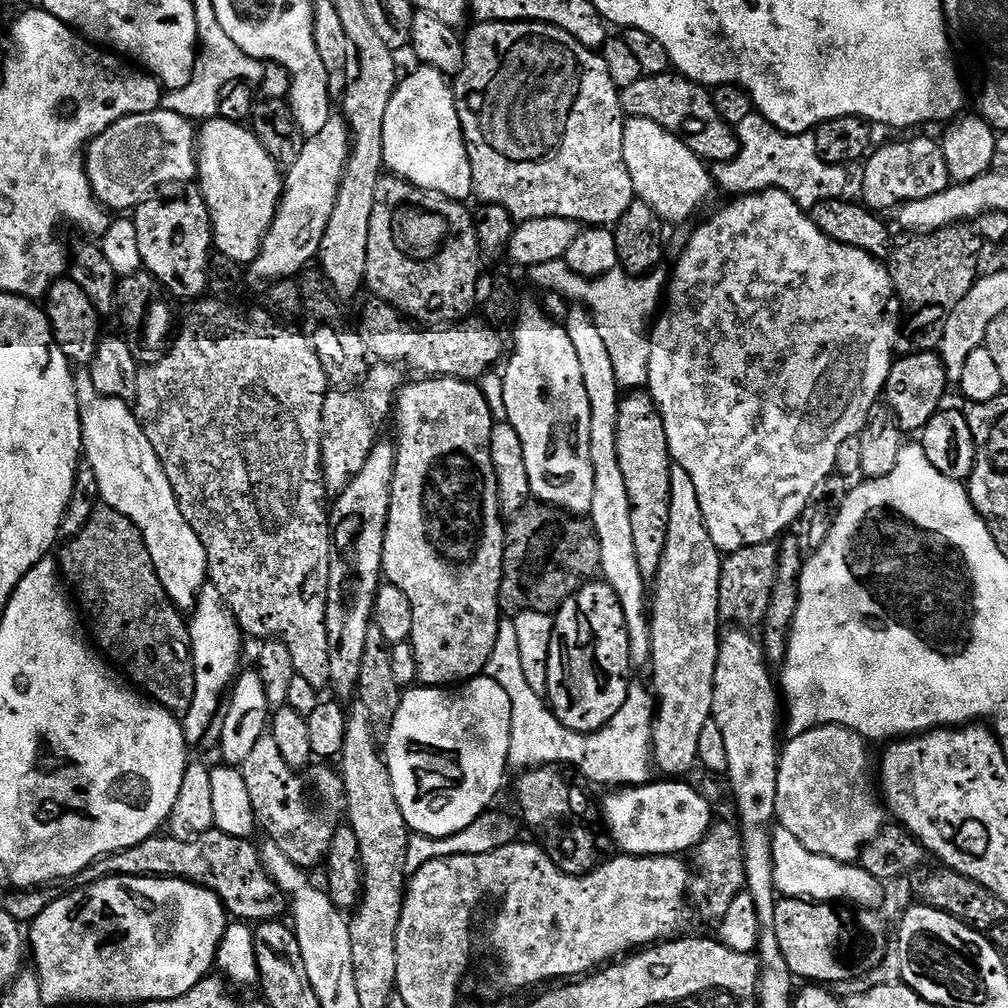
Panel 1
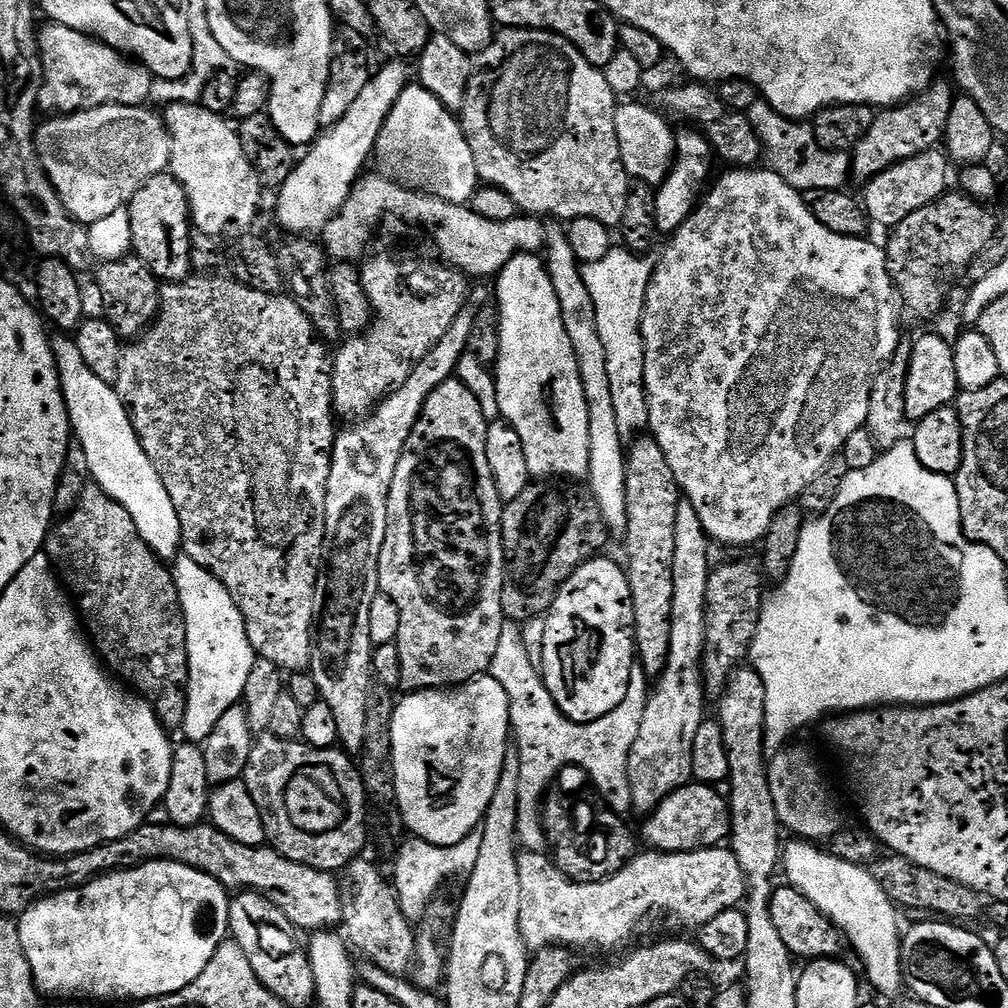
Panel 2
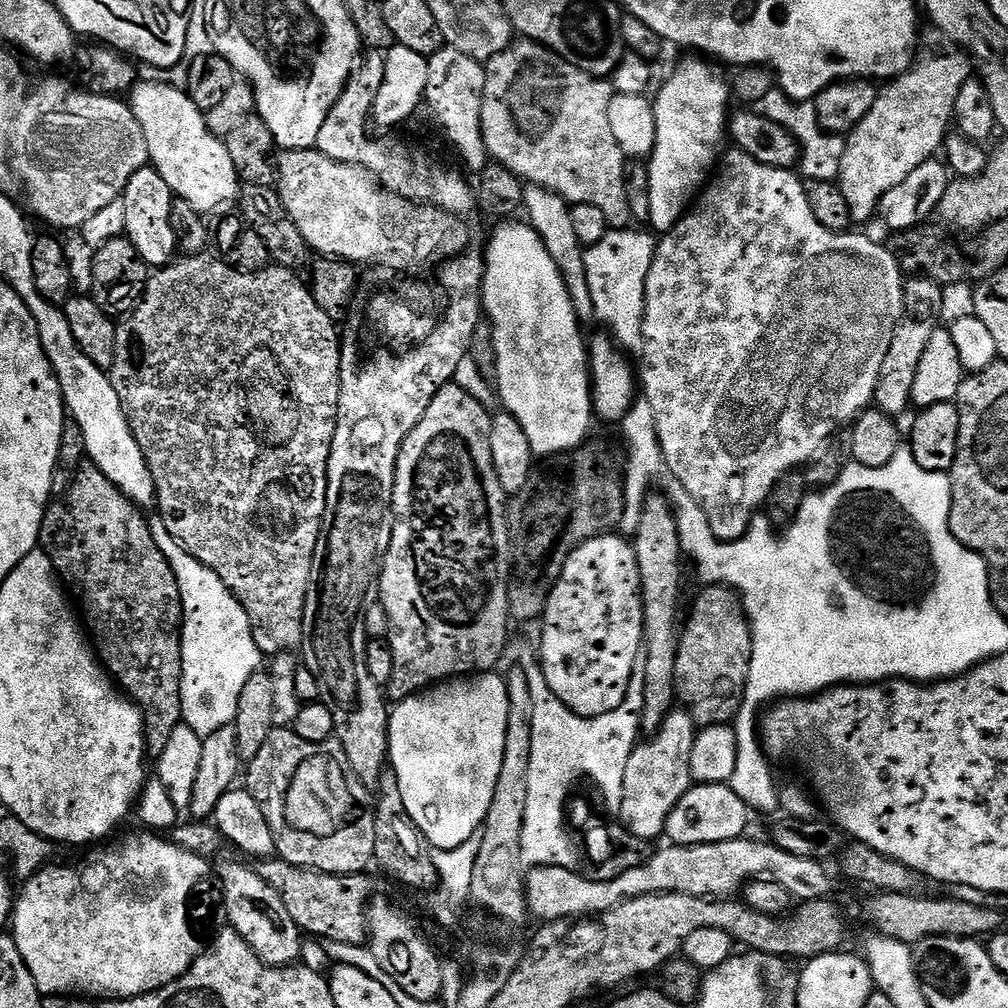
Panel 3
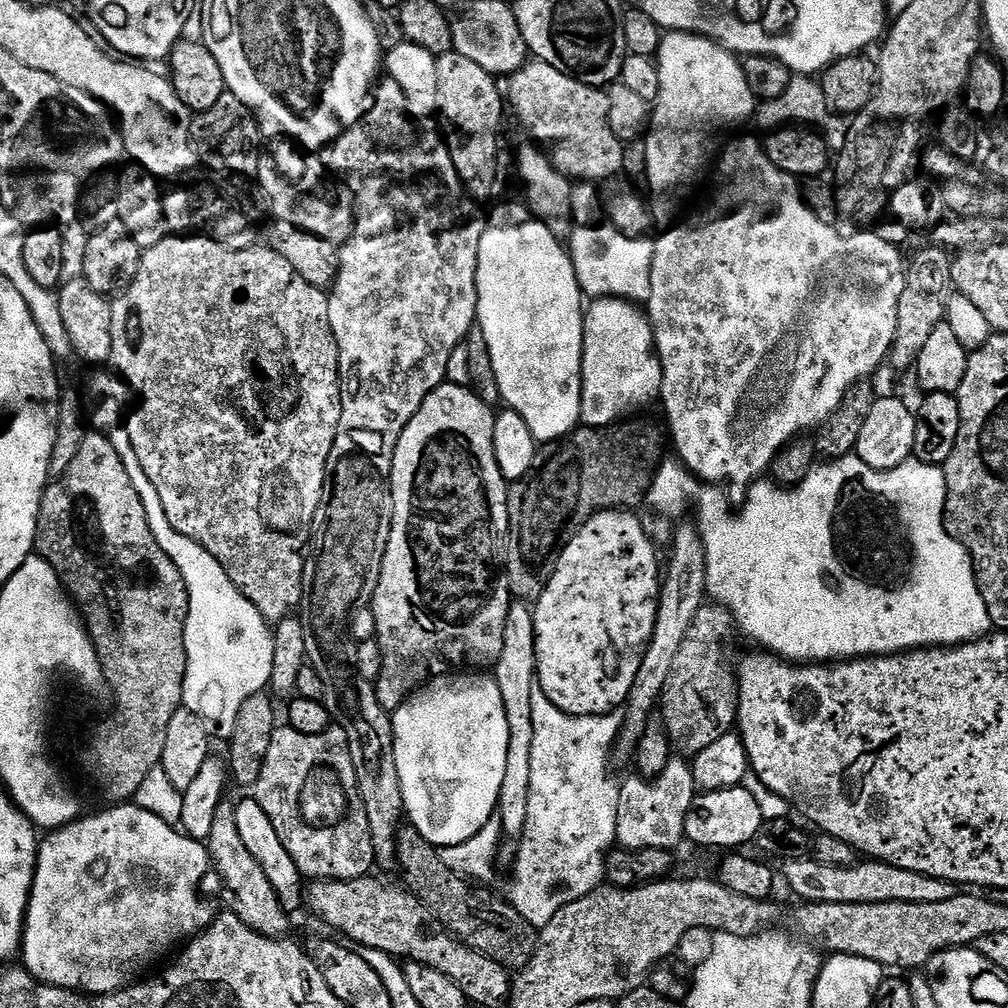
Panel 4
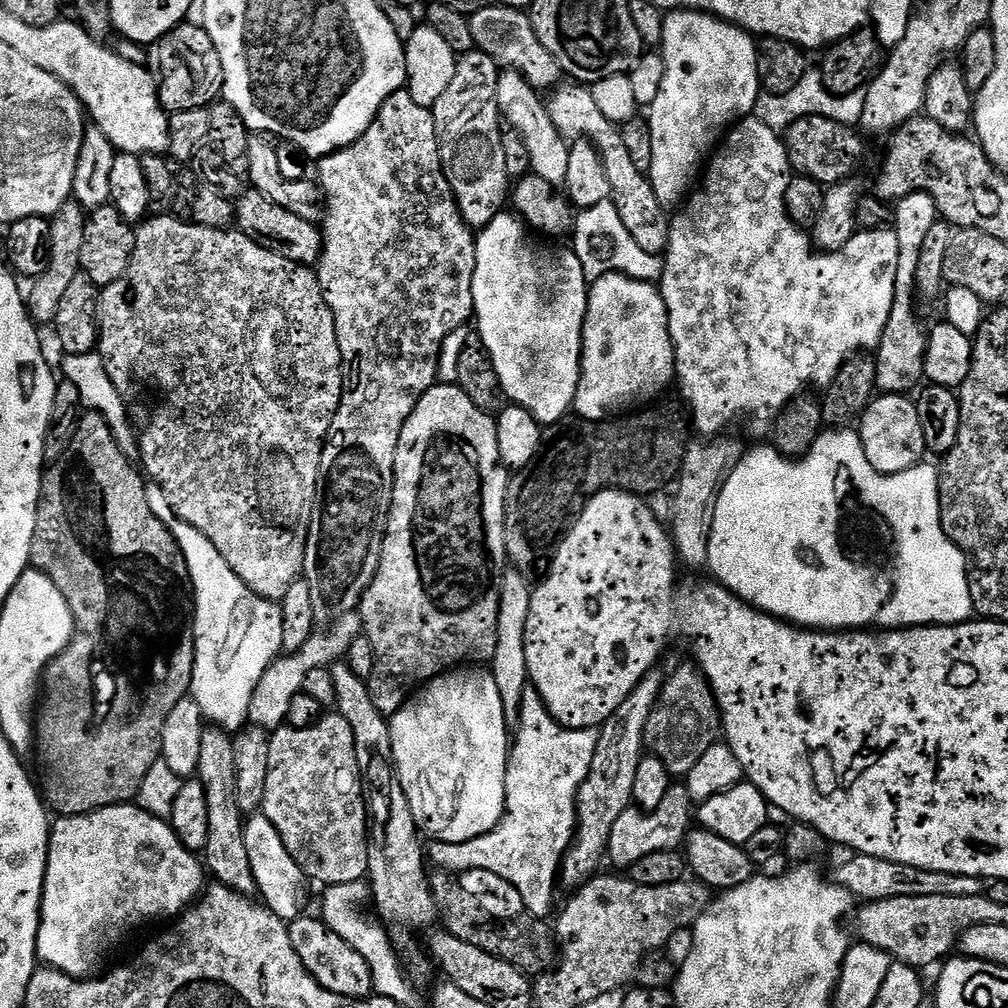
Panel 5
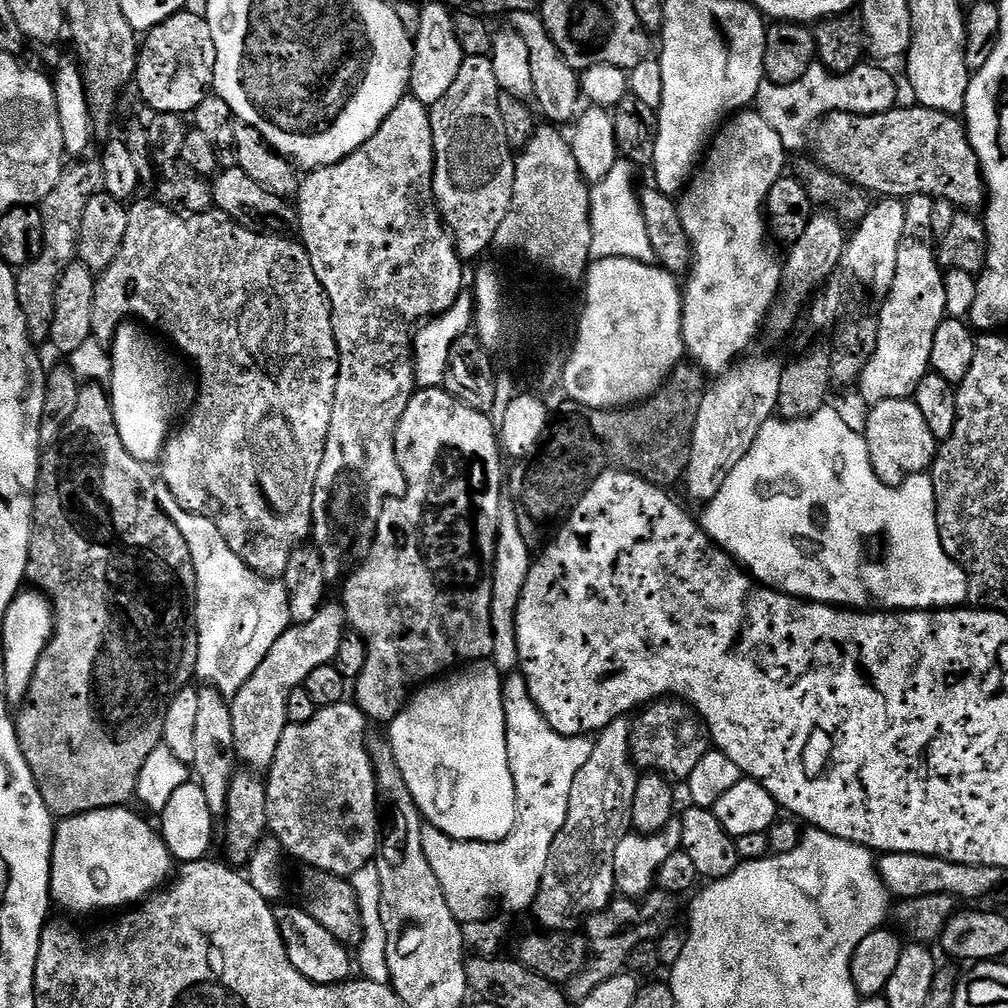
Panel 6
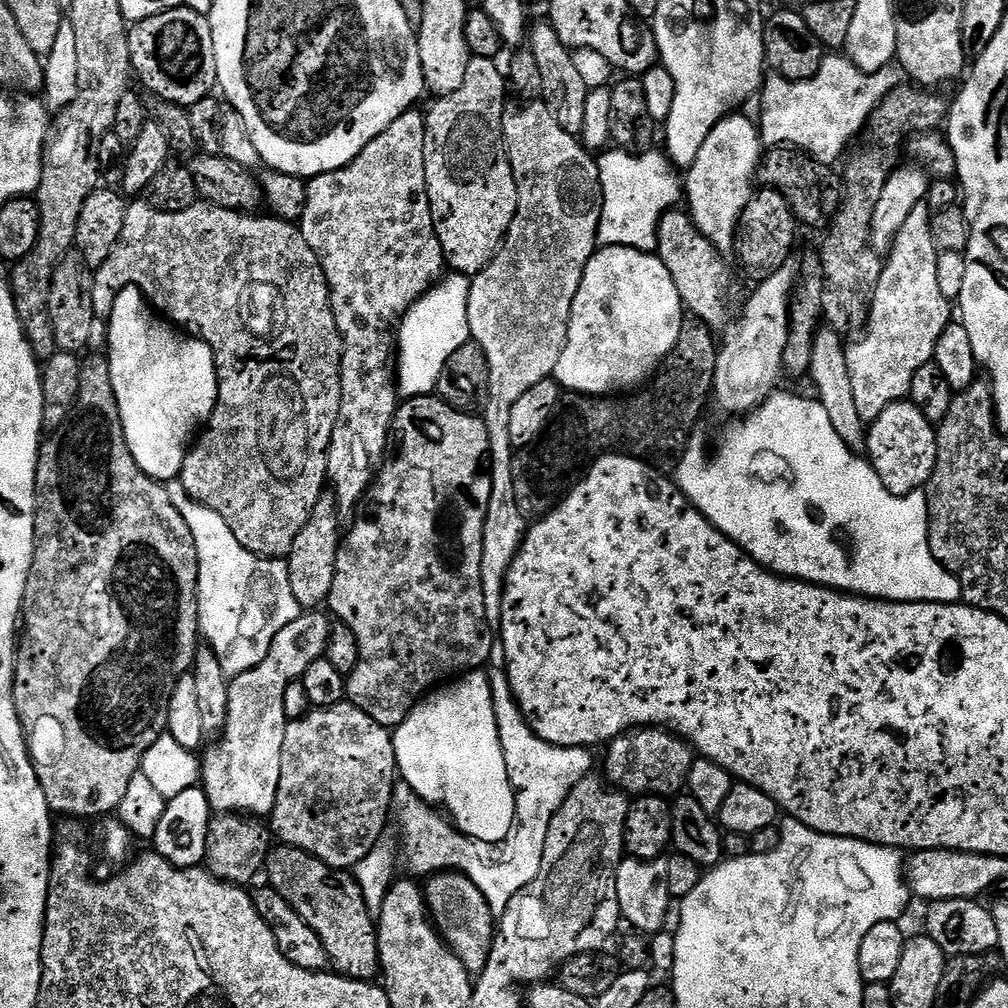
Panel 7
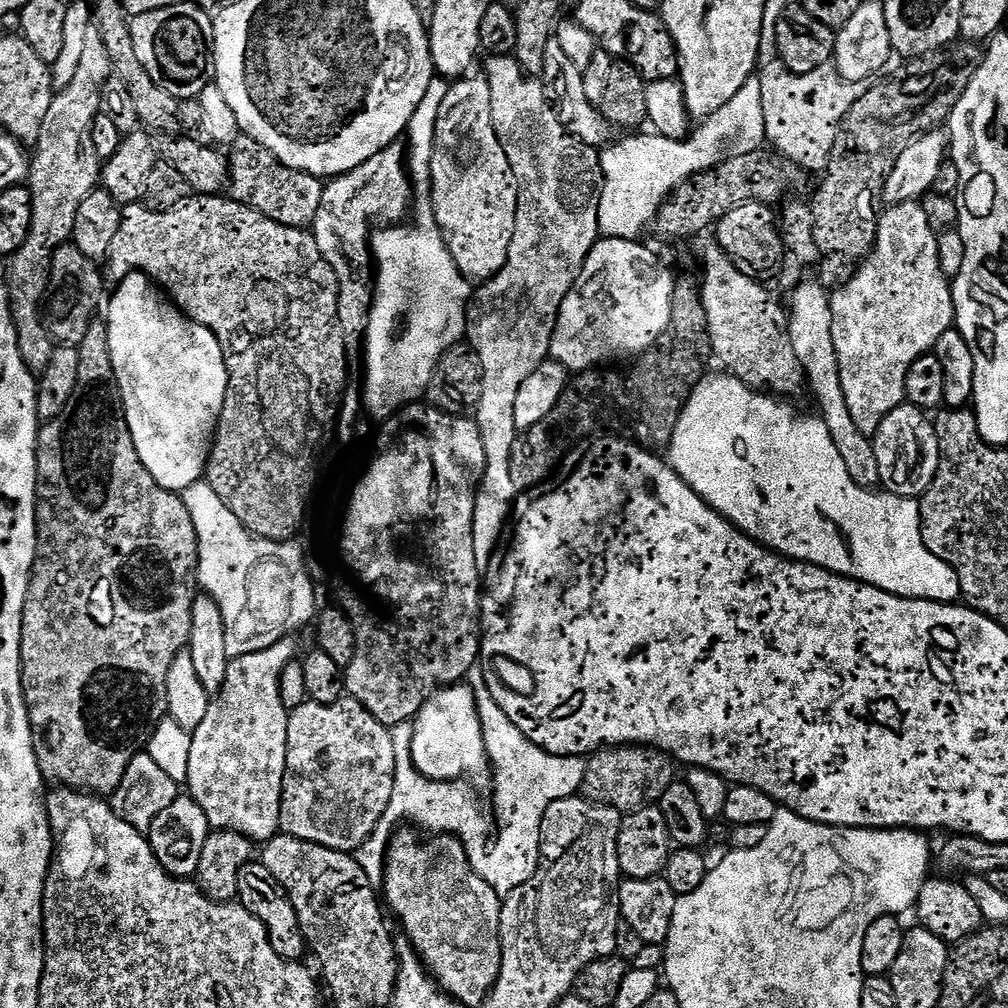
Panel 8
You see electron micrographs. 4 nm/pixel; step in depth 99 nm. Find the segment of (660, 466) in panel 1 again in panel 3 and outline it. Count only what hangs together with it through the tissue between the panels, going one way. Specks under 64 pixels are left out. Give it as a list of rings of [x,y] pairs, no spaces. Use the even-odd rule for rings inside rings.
[[[653,495],[642,510],[642,518],[638,522],[638,530],[631,546],[636,552],[640,567],[640,587],[644,598],[644,643],[642,652],[642,675],[644,677],[644,710],[640,714],[640,727],[645,733],[654,734],[662,726],[662,722],[673,711],[676,700],[676,646],[678,643],[678,624],[676,615],[680,612],[680,539],[676,514],[672,505],[663,495]]]

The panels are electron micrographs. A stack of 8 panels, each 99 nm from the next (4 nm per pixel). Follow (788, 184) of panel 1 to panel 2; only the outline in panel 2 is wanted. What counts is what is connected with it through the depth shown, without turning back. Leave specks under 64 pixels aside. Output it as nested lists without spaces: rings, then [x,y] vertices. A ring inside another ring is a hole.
[[[763,98],[756,99],[746,115],[764,147],[762,160],[767,171],[778,174],[778,178],[785,180],[797,192],[803,194],[810,190],[841,190],[847,185],[844,183],[852,176],[851,155],[846,152],[827,152],[818,146],[811,123],[786,119]]]

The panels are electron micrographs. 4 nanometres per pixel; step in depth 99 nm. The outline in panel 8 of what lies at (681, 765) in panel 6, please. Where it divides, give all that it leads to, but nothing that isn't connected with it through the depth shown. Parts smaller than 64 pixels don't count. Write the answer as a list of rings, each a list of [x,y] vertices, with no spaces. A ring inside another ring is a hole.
[[[617,746],[605,748],[588,760],[580,787],[584,799],[592,804],[617,808],[621,814],[636,812],[649,803],[659,802],[671,784],[677,783],[677,765],[667,752],[651,746]]]

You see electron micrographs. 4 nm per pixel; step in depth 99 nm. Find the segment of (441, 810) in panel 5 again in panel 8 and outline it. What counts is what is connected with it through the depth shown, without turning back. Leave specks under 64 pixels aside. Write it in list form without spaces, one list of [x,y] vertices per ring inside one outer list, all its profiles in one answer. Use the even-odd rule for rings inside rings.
[[[467,683],[442,688],[424,703],[412,724],[413,766],[432,781],[459,781],[467,772],[489,771],[478,706]]]

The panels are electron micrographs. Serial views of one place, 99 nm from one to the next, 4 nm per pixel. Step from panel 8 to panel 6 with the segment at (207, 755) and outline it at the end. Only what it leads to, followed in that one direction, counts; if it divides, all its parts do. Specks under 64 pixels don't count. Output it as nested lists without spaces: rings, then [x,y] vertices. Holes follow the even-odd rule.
[[[325,602],[318,614],[310,618],[310,622],[292,624],[284,631],[282,638],[270,646],[270,654],[262,658],[262,666],[250,674],[246,686],[242,686],[242,690],[231,697],[234,746],[237,757],[243,763],[245,760],[249,769],[267,770],[272,767],[278,742],[282,742],[282,734],[289,725],[286,702],[290,694],[301,687],[311,672],[318,670],[318,666],[326,666],[335,661],[338,645],[348,627],[348,615],[344,612],[343,603]]]

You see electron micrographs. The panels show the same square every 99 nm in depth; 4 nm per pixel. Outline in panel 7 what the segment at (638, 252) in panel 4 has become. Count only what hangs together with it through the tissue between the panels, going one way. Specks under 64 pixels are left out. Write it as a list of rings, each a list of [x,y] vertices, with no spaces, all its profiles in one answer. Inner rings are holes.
[[[608,150],[599,157],[600,185],[604,191],[598,241],[610,248],[633,248],[655,253],[658,222],[682,200],[682,180],[663,151],[642,153]]]

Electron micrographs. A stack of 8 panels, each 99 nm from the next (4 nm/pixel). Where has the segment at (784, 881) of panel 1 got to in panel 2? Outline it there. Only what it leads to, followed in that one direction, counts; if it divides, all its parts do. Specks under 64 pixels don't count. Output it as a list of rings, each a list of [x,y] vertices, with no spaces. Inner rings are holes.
[[[792,838],[782,848],[782,872],[788,875],[787,883],[799,890],[810,902],[814,902],[816,909],[821,912],[827,920],[832,921],[840,931],[845,941],[852,943],[852,948],[864,959],[864,972],[868,980],[884,996],[896,996],[900,991],[905,991],[906,981],[904,979],[904,963],[900,961],[900,941],[902,939],[902,927],[896,921],[897,905],[882,890],[882,886],[867,867],[851,864],[842,858],[833,856],[831,851],[822,849],[815,843]]]

